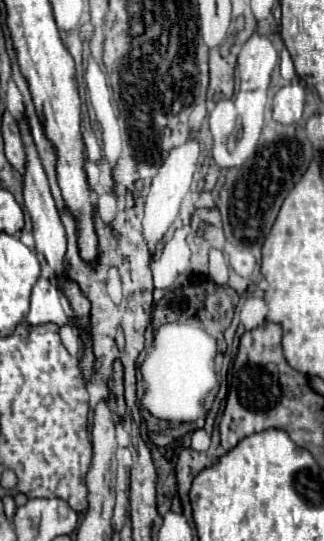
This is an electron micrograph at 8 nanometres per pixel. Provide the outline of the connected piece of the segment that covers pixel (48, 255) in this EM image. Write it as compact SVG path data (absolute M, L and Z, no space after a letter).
M18 120L18 128L20 128L20 134L22 134L22 142L24 142L24 148L26 148L26 170L24 170L24 204L30 212L30 218L32 218L32 224L34 224L34 238L36 238L36 248L40 250L40 254L46 258L52 274L56 276L62 276L62 270L64 270L64 254L66 254L66 232L64 232L64 226L60 222L60 216L58 216L58 210L54 206L54 198L50 194L50 186L48 186L48 180L46 180L46 172L40 164L40 158L38 158L38 152L36 152L36 146L34 146L34 140L32 140L32 134L30 134L30 126L26 120Z

